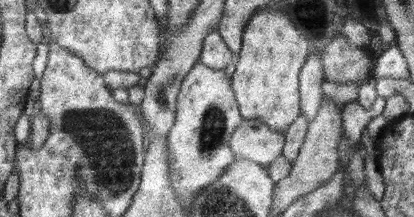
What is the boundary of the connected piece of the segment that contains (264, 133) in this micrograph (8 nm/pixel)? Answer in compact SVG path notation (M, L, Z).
M255 118L244 121L242 126L235 130L231 140L231 149L238 159L251 160L264 166L283 154L287 135L276 132L268 123Z

